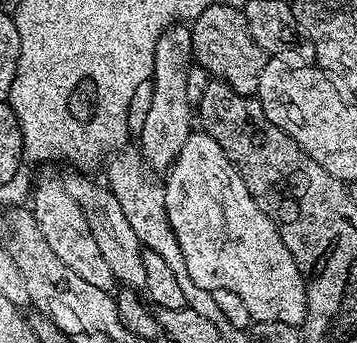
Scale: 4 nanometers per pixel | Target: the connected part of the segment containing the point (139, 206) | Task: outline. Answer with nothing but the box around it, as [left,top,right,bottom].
[106,143,225,325]

